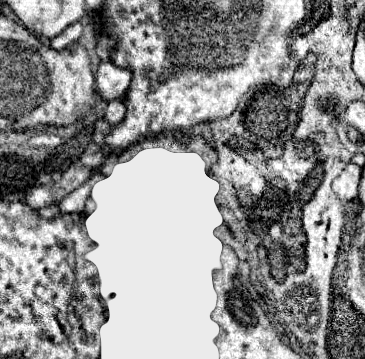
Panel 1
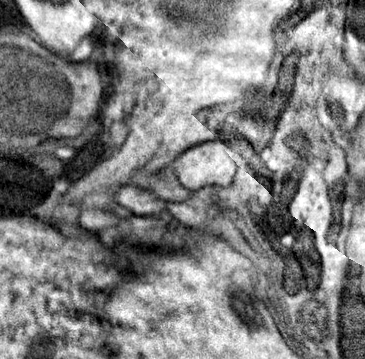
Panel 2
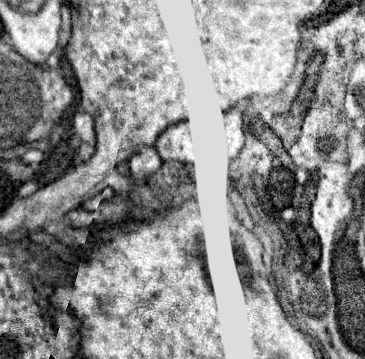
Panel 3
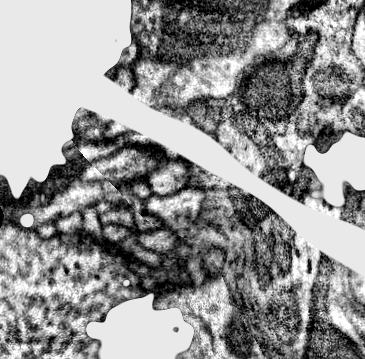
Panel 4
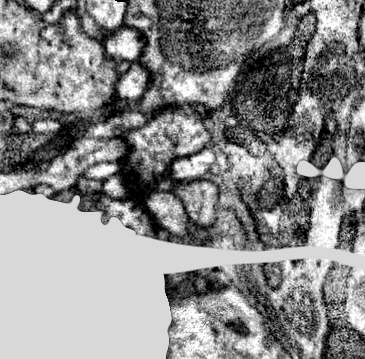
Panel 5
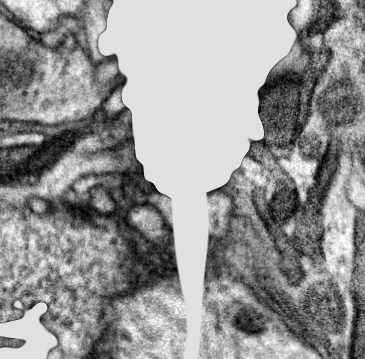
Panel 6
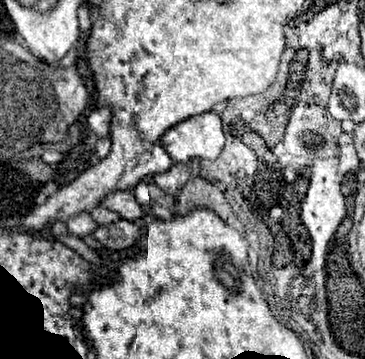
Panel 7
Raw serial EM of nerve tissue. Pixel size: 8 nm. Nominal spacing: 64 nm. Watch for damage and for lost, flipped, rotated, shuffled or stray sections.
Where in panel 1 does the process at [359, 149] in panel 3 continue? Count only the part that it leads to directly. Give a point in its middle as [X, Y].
[347, 185]

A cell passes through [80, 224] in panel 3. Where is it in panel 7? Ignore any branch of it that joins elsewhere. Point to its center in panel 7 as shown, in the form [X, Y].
[101, 216]

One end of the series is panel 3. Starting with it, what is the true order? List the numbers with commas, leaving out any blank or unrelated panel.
3, 7, 2, 1, 4, 6, 5

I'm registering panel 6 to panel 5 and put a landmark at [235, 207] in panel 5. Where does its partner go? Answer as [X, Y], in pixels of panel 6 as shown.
[251, 219]

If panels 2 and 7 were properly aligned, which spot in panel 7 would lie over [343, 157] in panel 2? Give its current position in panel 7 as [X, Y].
[356, 152]

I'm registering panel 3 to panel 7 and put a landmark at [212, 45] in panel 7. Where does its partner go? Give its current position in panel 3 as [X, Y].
[224, 47]

